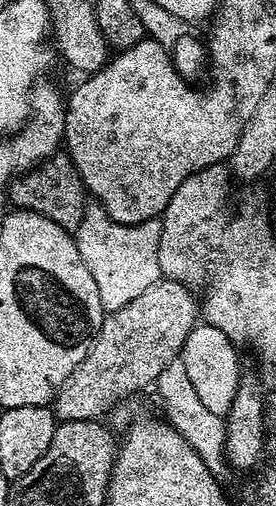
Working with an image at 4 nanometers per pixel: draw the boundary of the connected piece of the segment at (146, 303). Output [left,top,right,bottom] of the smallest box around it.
[52,278,200,422]

